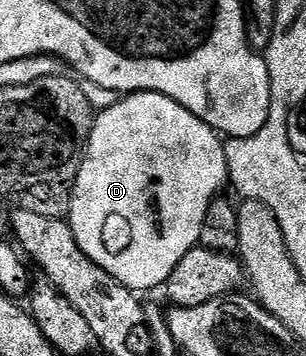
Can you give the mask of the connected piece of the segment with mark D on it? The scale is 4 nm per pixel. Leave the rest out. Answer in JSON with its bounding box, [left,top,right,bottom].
[68,92,230,294]

